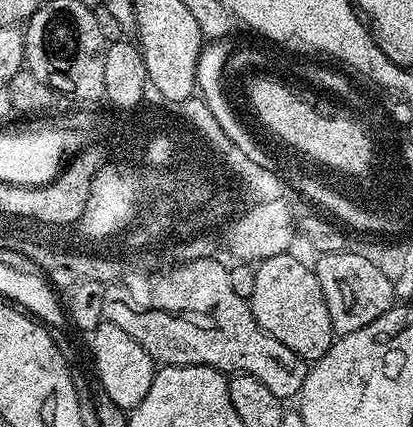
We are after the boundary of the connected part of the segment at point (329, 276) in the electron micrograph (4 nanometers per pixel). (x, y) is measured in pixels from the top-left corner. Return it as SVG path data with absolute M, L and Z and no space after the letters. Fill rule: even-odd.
M349 250L322 251L317 257L315 271L323 290L323 298L327 302L327 314L331 314L331 326L337 336L363 330L363 326L375 322L375 318L387 314L387 310L395 306L391 281L383 274L376 259L368 260L367 257Z

